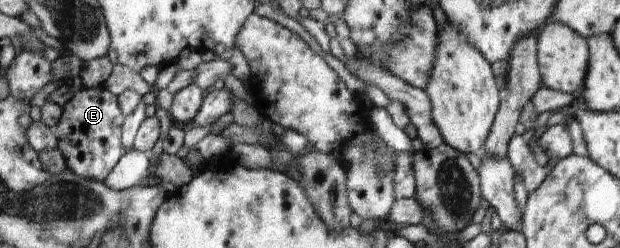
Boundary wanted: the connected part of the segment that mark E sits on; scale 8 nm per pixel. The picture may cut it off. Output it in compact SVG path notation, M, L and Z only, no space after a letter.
M106 87L76 89L76 93L63 105L63 112L54 135L58 139L57 148L62 152L66 165L74 174L95 182L104 182L114 169L118 160L124 155L121 144L121 125L125 115L120 111L118 98Z

